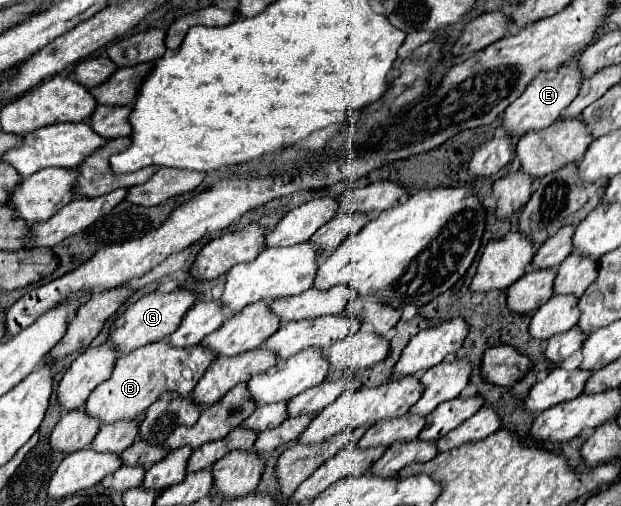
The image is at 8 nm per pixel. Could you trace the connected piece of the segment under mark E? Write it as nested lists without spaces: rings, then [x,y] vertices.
[[[565,63],[565,65],[561,65],[549,73],[539,73],[527,85],[525,93],[507,107],[505,119],[503,119],[503,131],[507,135],[521,137],[527,131],[539,131],[539,129],[549,127],[553,121],[557,121],[557,117],[561,117],[561,113],[577,97],[579,89],[581,89],[581,81],[583,81],[583,75],[575,63]]]

